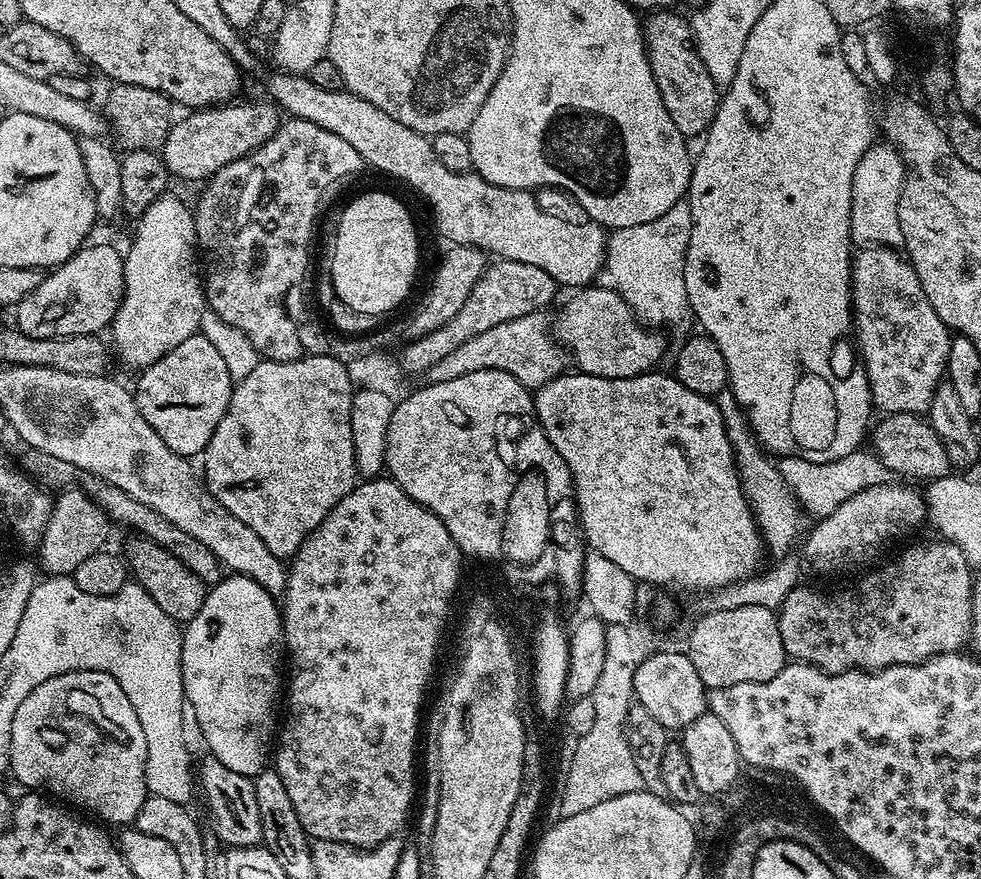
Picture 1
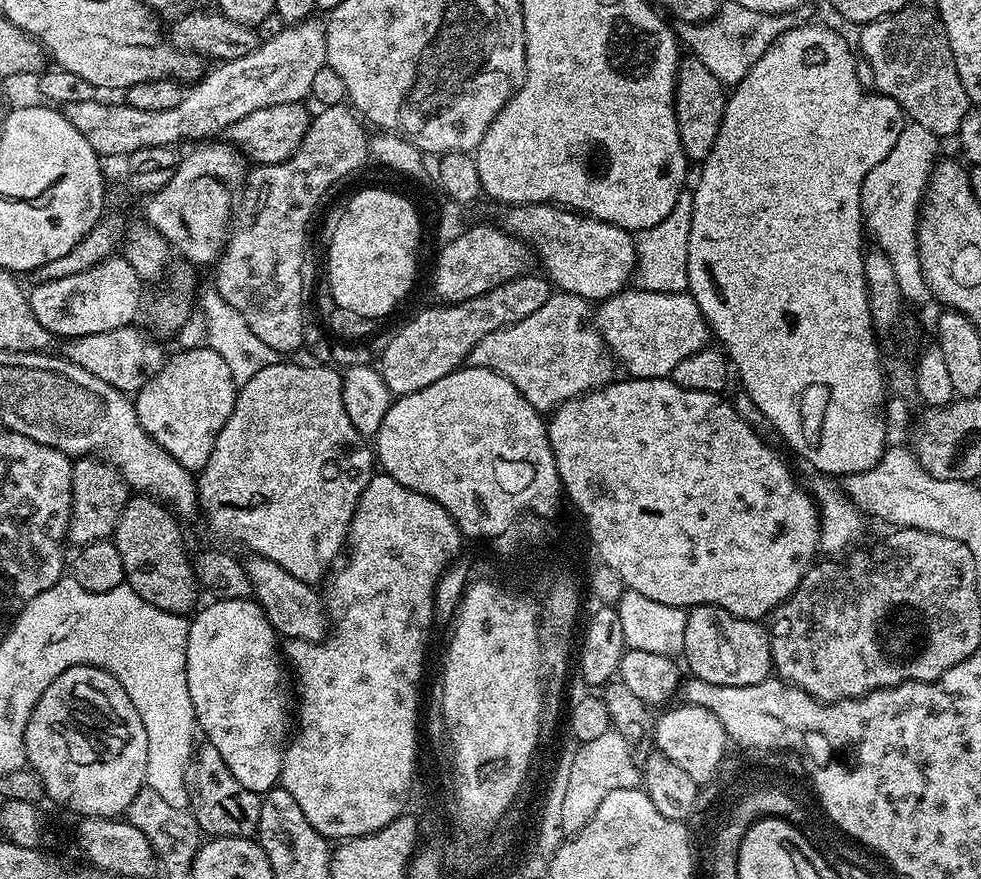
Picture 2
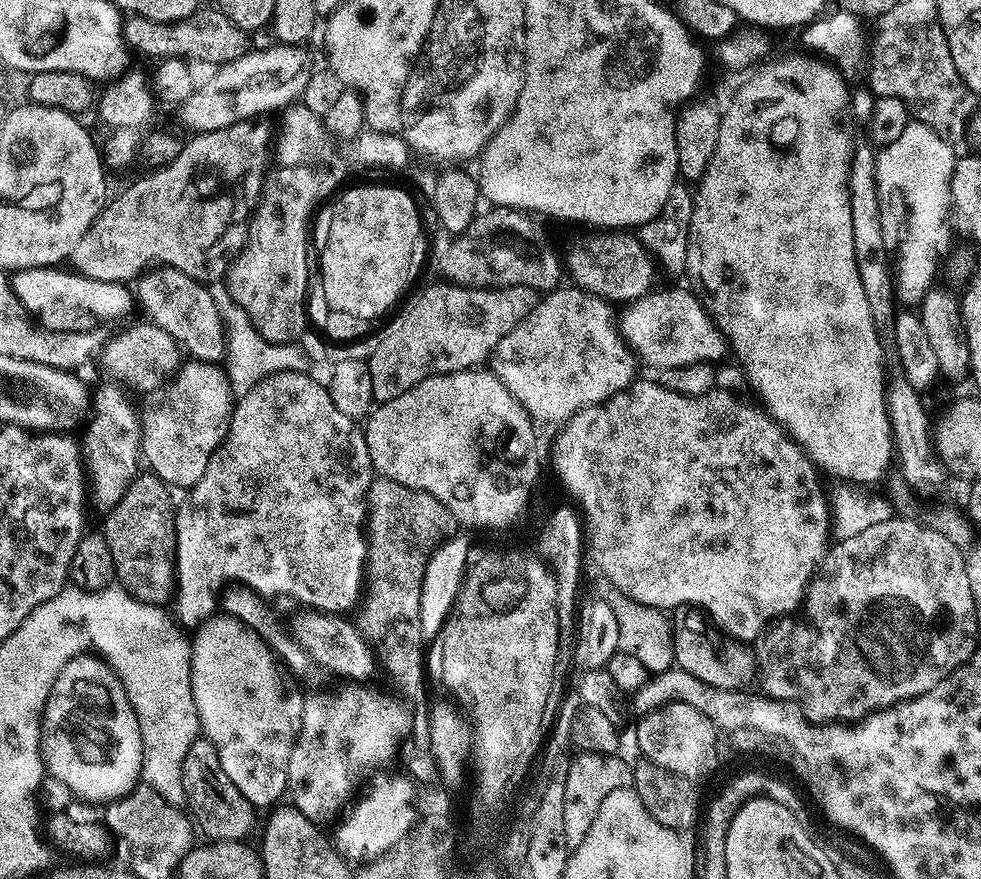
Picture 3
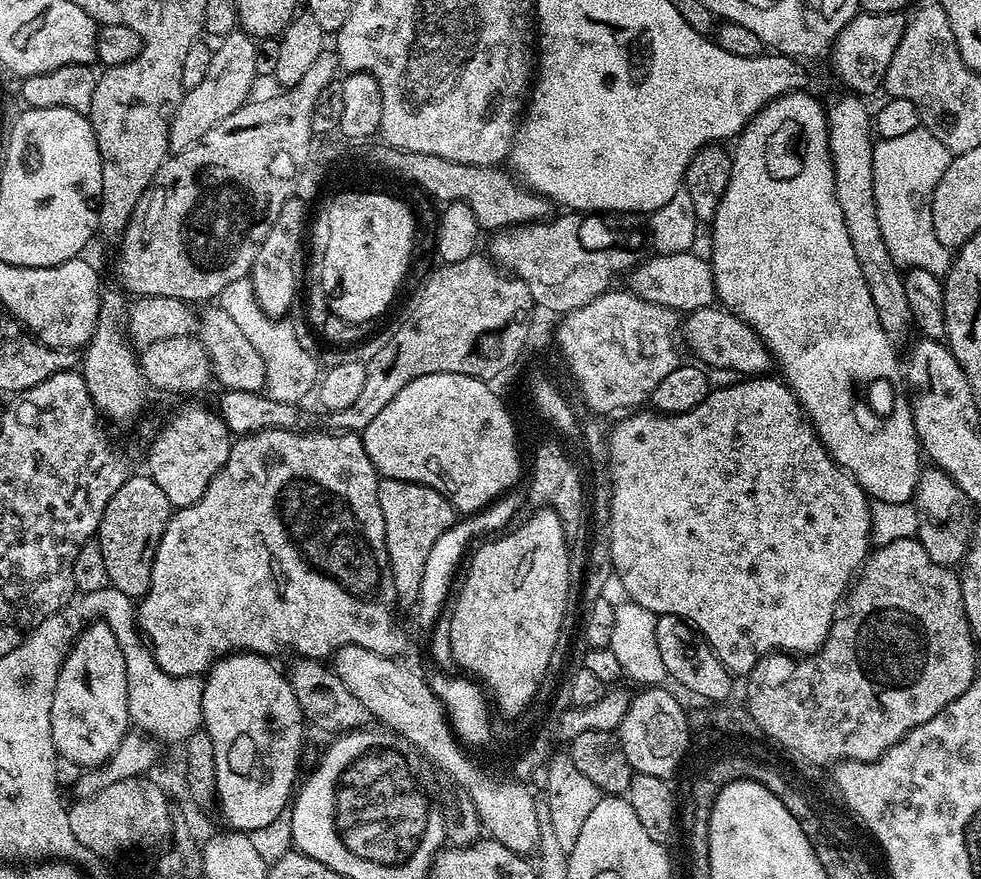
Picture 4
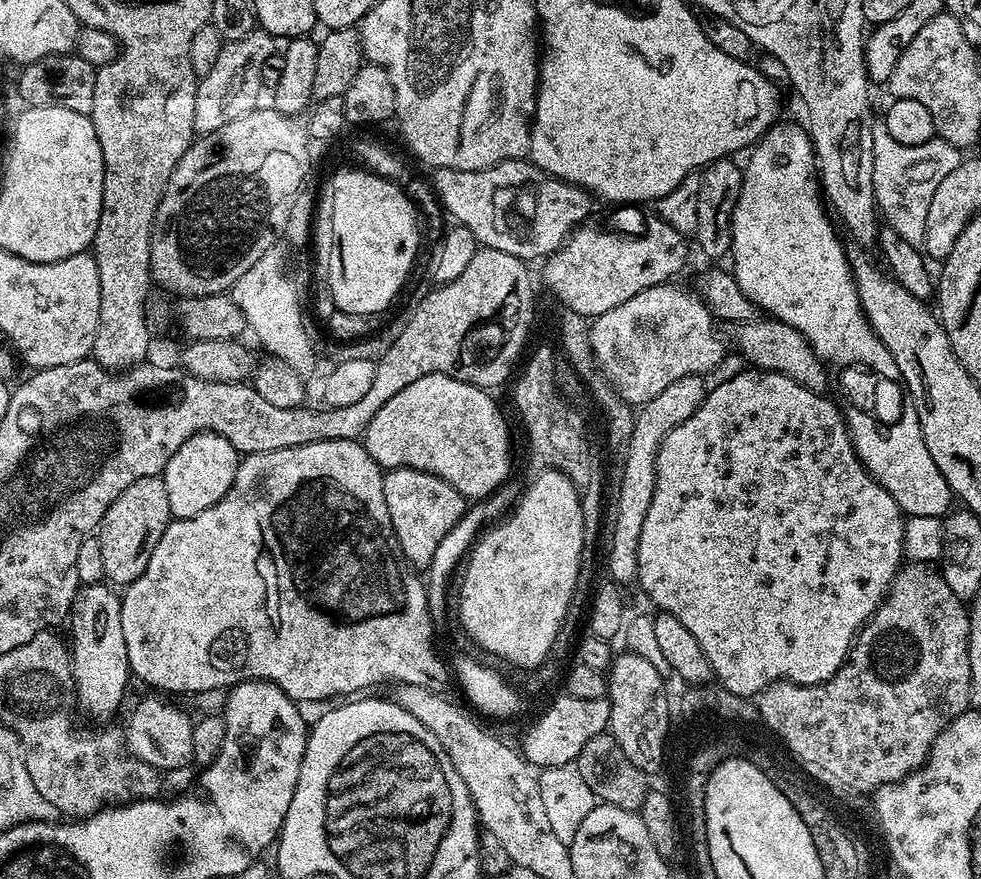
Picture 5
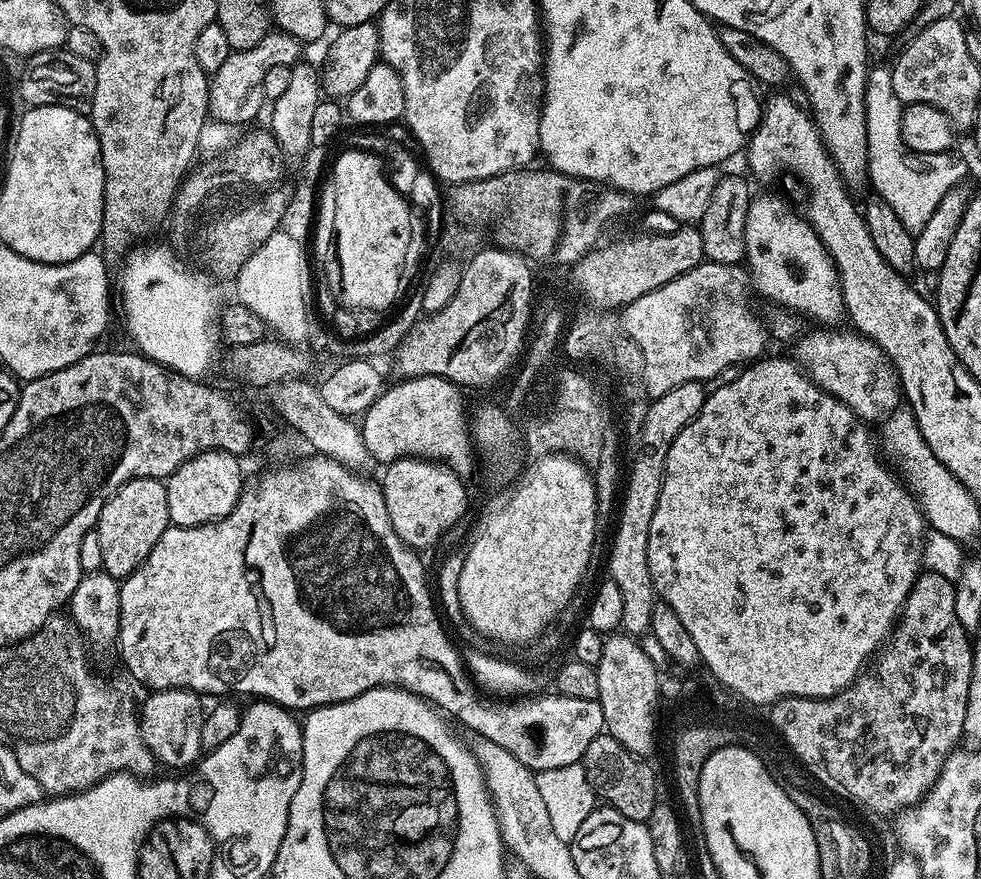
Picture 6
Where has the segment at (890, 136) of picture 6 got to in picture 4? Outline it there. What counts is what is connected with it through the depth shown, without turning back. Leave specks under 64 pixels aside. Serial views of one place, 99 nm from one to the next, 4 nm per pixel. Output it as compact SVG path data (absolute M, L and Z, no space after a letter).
M921 126L910 130L910 134L902 134L902 138L877 139L872 145L872 157L872 189L886 250L905 269L930 270L930 274L943 277L952 268L954 252L942 246L934 234L932 195L942 174L946 174L950 159L946 146Z

